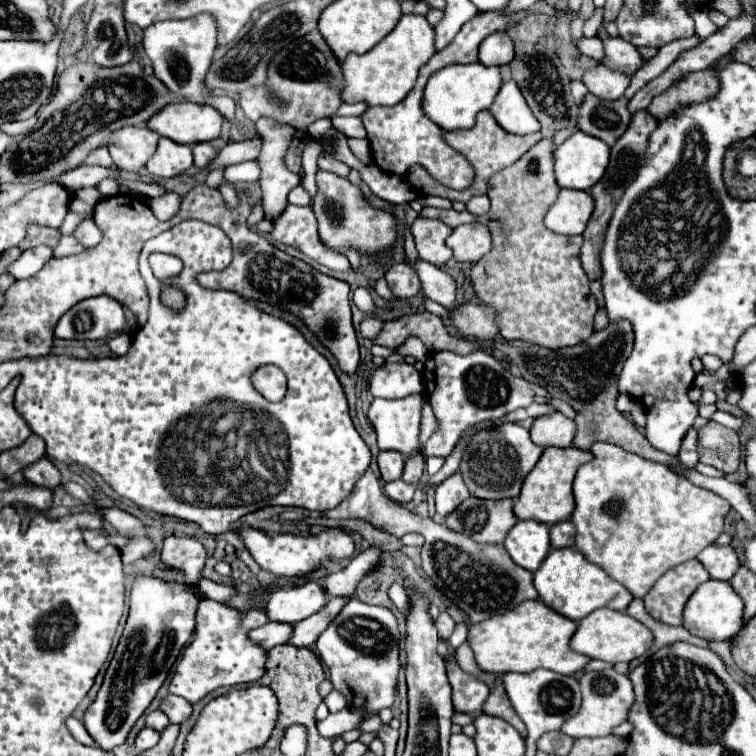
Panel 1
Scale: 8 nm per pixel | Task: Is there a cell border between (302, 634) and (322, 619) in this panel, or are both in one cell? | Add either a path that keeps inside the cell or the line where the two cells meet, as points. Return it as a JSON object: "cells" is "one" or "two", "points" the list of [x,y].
{"cells":"one","points":[[311,624]]}

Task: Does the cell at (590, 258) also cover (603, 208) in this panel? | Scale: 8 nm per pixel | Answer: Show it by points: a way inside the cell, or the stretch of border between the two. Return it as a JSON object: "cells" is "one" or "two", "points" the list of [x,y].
{"cells":"one","points":[[592,233]]}

